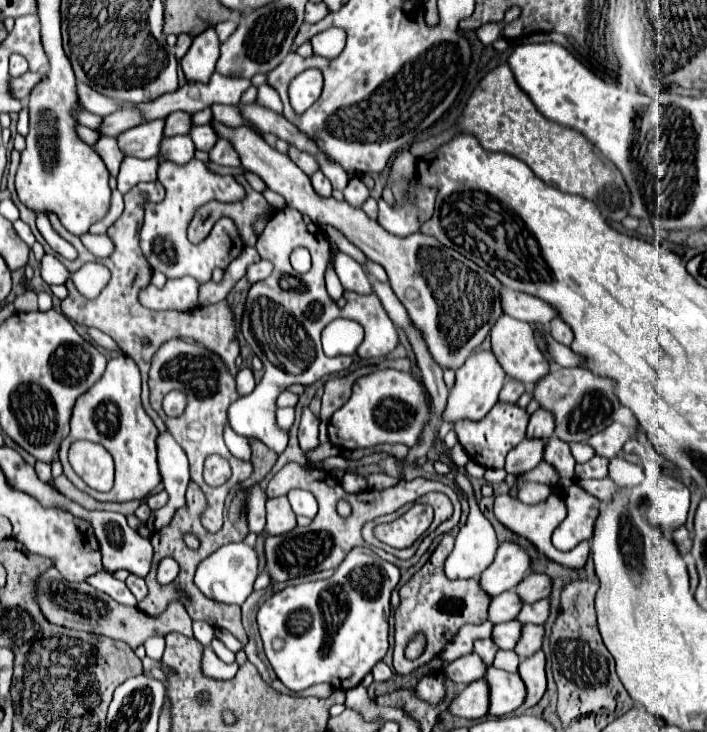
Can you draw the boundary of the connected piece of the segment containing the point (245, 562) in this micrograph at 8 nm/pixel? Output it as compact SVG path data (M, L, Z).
M225 544L211 556L207 556L195 570L195 586L207 596L223 604L243 604L245 598L253 592L253 582L257 578L257 554L251 546L239 544Z

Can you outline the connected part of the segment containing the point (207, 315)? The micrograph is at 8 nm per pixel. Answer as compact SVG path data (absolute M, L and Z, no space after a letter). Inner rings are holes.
M141 182L141 184L133 186L131 192L125 194L123 214L107 230L107 236L113 240L115 250L109 258L103 260L107 264L107 268L111 270L111 280L107 282L103 292L95 300L89 300L89 298L81 296L77 292L77 288L73 288L71 280L67 280L65 286L69 290L69 296L65 300L61 300L61 310L69 320L73 320L77 324L83 324L83 326L99 328L101 332L111 336L117 342L119 350L135 360L135 364L141 370L141 378L143 378L143 408L151 416L151 420L157 422L159 416L155 414L155 410L149 404L147 372L149 372L153 354L159 350L159 346L163 342L167 342L171 338L191 338L191 340L199 342L203 348L207 348L209 352L217 354L223 360L223 364L235 364L235 358L239 356L239 344L235 340L233 314L231 314L227 302L211 304L207 308L195 308L191 312L153 312L153 310L143 308L139 304L139 300L137 300L139 290L147 288L149 282L151 282L151 266L147 264L147 260L145 260L145 256L141 254L141 248L139 248L139 230L141 230L141 224L143 224L143 210L145 210L143 194L147 194L147 202L161 202L165 198L165 188L163 188L161 182L149 182L149 184ZM137 276L139 276L139 288L135 288ZM143 338L149 338L151 344L145 346L141 342Z

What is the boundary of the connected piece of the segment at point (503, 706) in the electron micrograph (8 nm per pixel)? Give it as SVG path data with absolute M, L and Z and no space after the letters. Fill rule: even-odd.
M487 668L483 680L489 686L489 714L505 716L523 704L525 688L519 674L511 674L499 668Z

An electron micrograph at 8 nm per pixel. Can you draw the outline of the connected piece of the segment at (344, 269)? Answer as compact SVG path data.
M337 252L333 264L345 290L353 290L357 294L371 294L371 284L359 262L355 262L351 256L343 252Z

